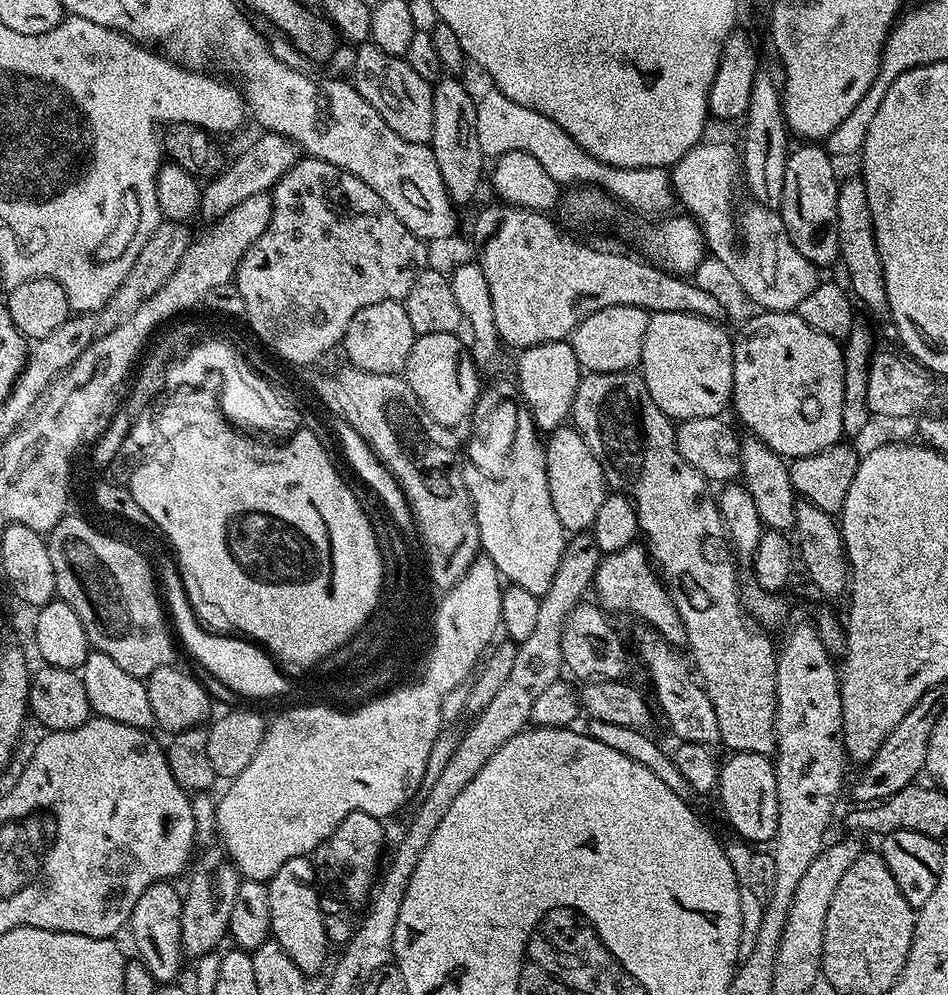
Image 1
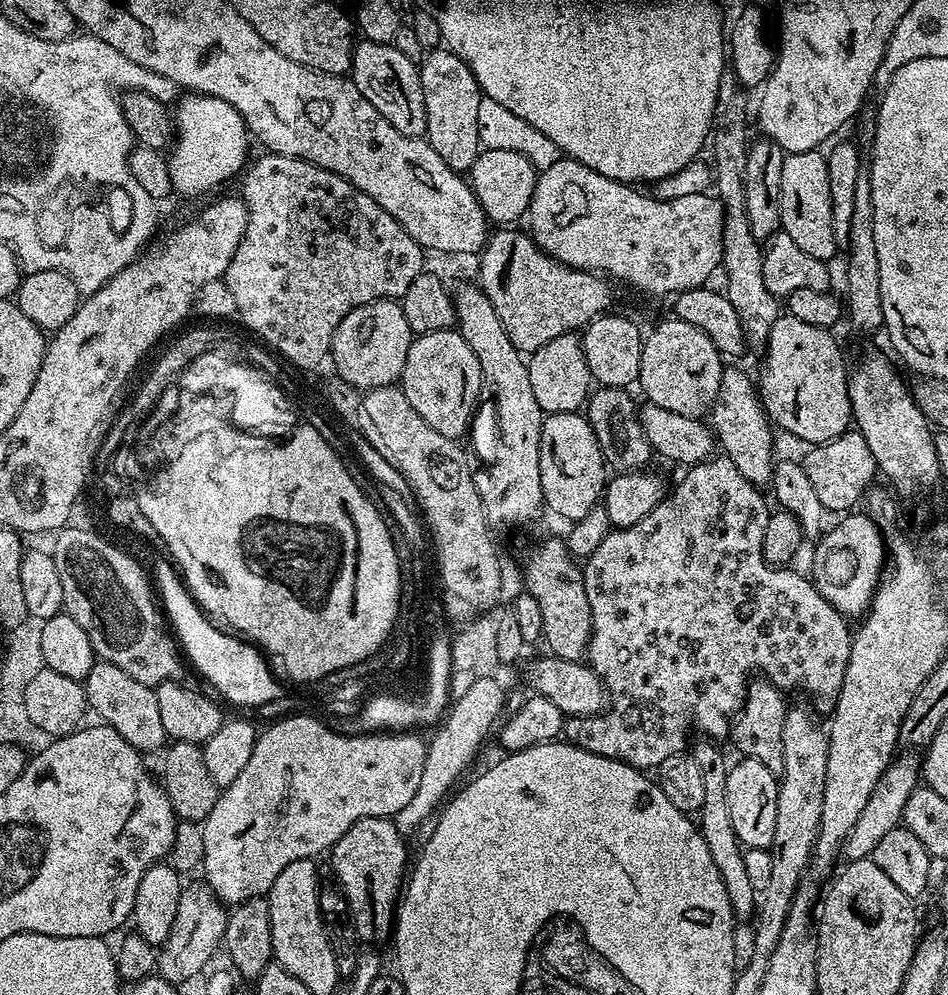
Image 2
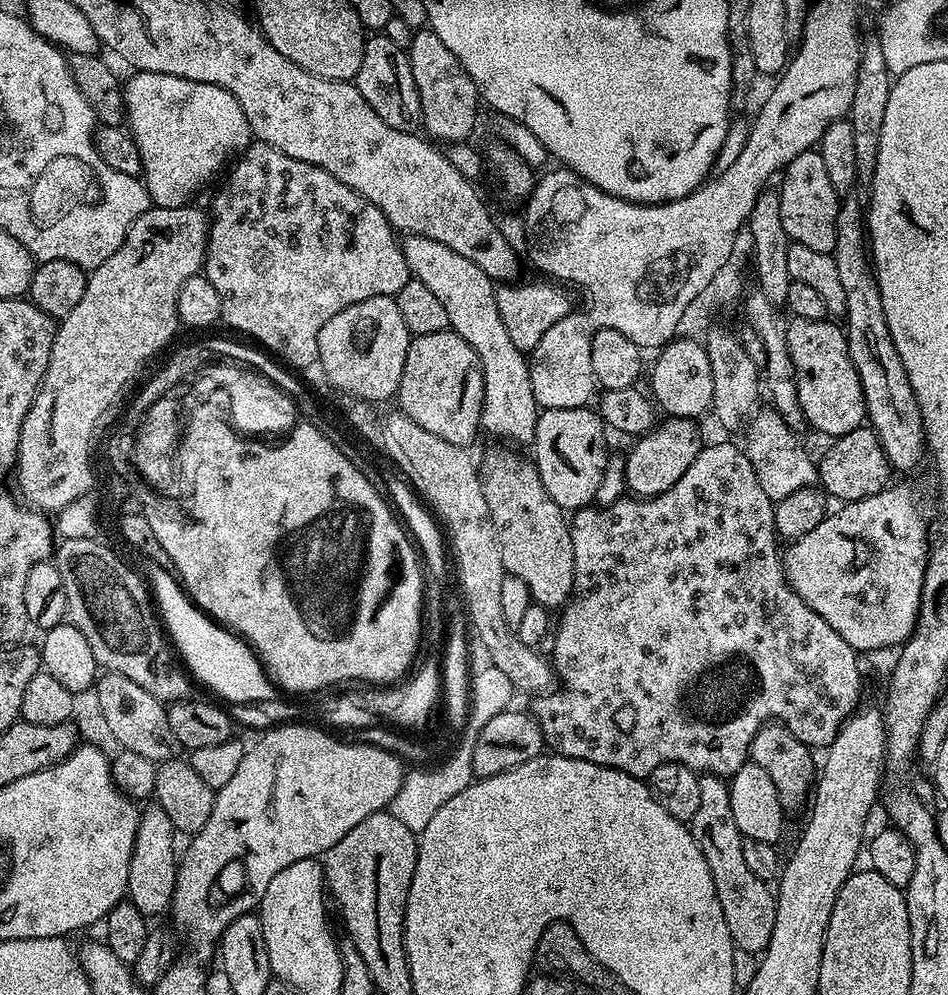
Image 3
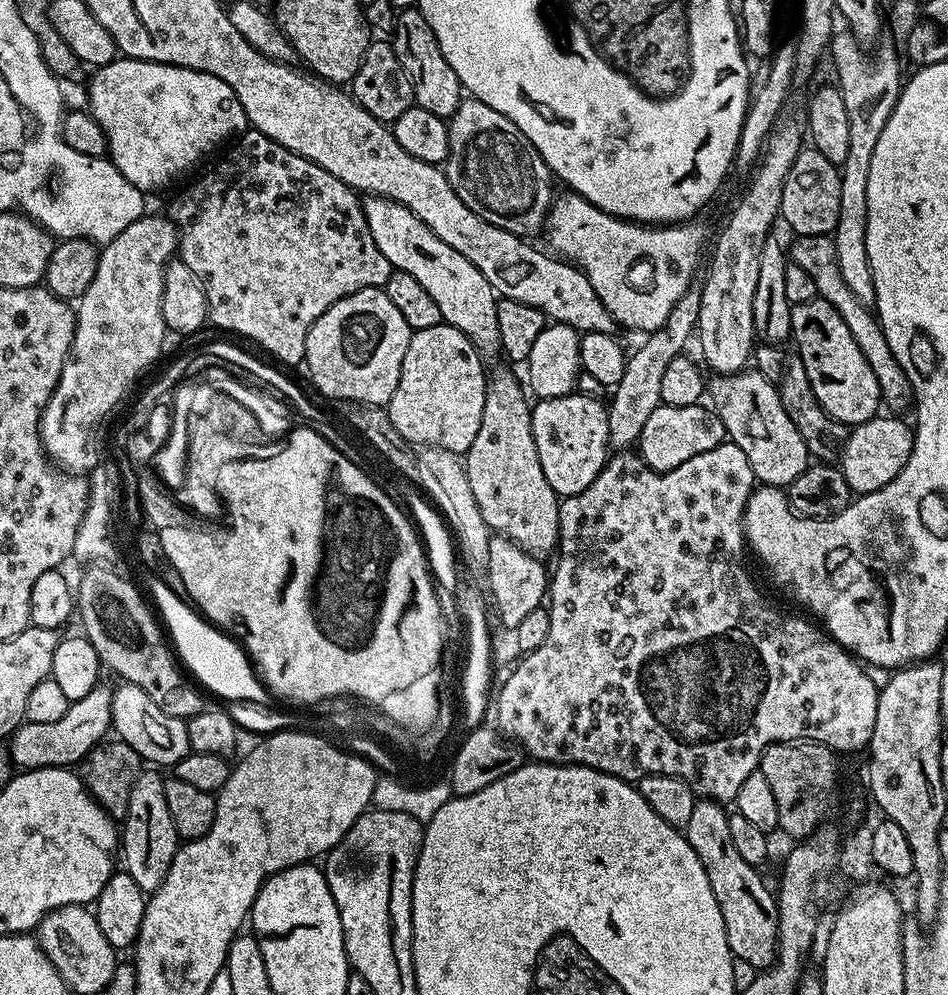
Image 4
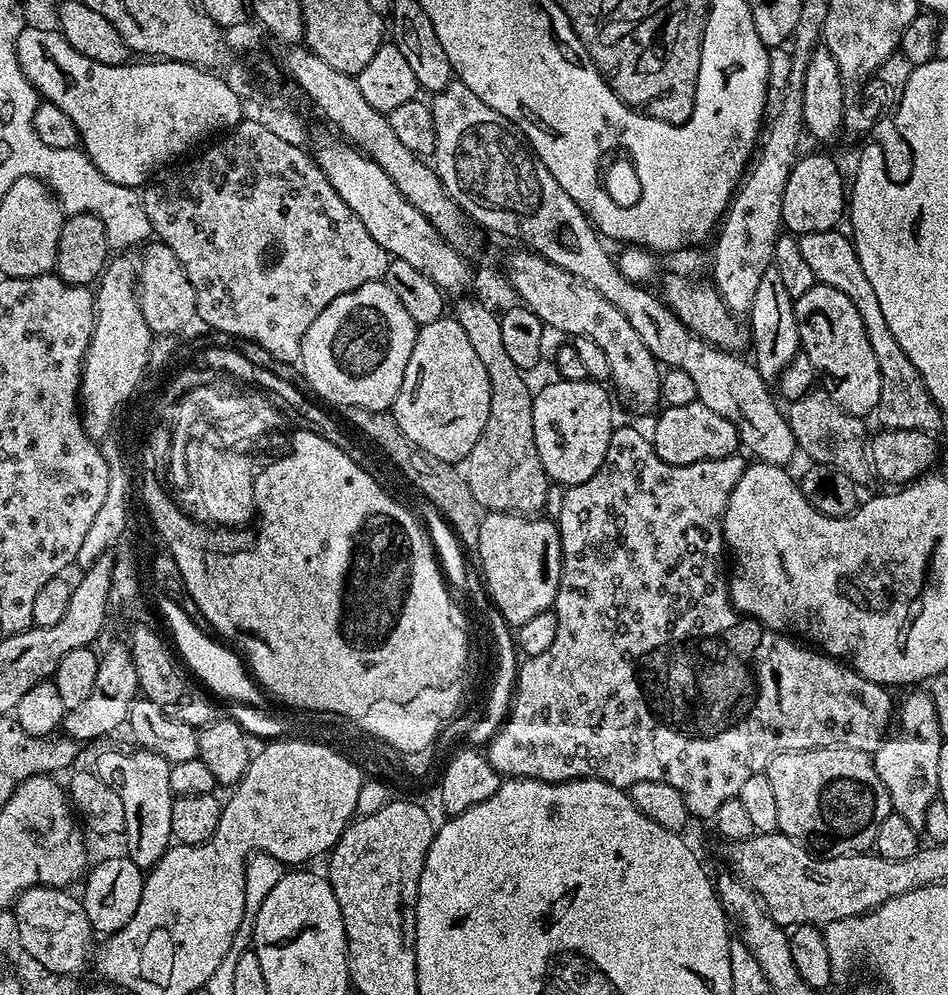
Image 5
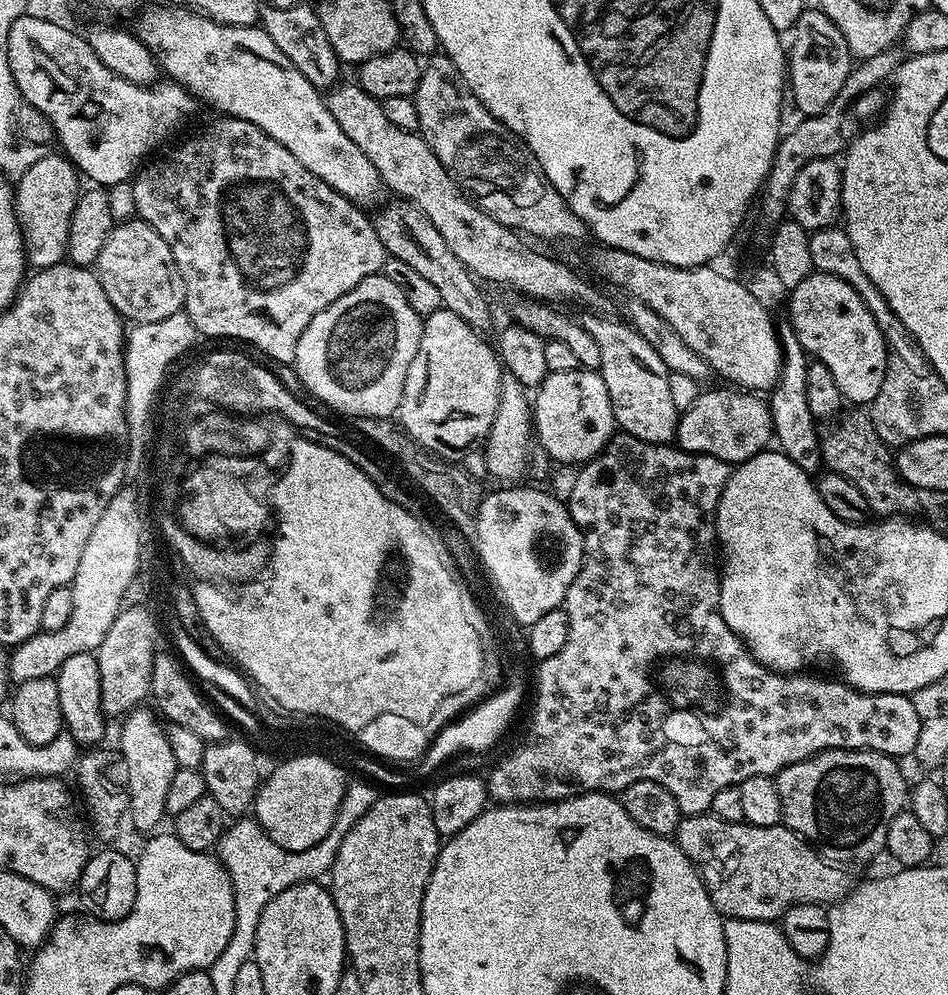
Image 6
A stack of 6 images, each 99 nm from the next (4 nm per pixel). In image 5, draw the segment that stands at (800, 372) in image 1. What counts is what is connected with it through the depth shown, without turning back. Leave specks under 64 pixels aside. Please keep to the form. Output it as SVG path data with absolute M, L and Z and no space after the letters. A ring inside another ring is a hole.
M819 282L806 290L806 294L795 297L794 303L800 347L810 358L823 389L850 415L871 417L882 394L882 374L878 370L878 358L870 350L870 338L866 338L866 326L862 314L858 314L858 306L842 290Z

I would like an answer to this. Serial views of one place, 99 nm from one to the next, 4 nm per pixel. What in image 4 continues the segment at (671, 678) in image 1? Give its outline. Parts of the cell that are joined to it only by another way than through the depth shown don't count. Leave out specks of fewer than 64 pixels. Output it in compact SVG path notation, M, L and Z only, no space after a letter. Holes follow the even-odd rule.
M697 799L690 822L682 829L690 842L694 854L702 862L706 870L706 878L710 878L710 890L714 890L714 898L718 898L718 910L722 910L722 922L726 922L726 942L730 946L733 957L750 962L757 970L769 968L776 960L776 943L778 942L778 910L776 896L764 885L759 876L757 865L746 862L738 854L730 835L729 813L724 812L723 803Z

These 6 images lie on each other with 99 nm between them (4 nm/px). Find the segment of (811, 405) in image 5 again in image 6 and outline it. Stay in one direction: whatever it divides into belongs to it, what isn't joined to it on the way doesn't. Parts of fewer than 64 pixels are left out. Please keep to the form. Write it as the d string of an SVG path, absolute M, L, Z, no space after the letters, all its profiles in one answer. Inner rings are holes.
M862 410L850 411L821 429L820 457L823 465L829 471L840 473L848 481L854 482L877 517L900 518L912 514L918 504L917 489L910 487L898 475L893 453L874 430L871 415Z

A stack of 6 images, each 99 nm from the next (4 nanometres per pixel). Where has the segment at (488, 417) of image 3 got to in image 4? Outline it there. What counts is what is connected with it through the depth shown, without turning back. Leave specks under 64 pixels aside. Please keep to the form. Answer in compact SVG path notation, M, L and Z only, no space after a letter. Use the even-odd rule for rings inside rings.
M371 194L365 195L362 203L364 217L374 238L374 246L378 246L378 250L382 250L382 258L386 258L386 262L390 262L395 271L413 276L429 292L430 298L434 298L434 303L437 304L440 311L441 321L454 326L462 334L466 334L468 341L476 347L476 351L480 353L481 357L499 357L501 355L500 334L498 332L498 310L496 309L498 297L496 291L490 286L490 282L486 282L486 278L482 278L482 270L478 270L478 266L474 266L474 262L462 258L462 254L458 254L458 250L446 246L446 242L442 242L442 238L438 238L438 234L434 234L434 230L430 230L430 226L426 226L426 222L422 222L422 218L418 218L406 206L393 200L387 200L385 196Z

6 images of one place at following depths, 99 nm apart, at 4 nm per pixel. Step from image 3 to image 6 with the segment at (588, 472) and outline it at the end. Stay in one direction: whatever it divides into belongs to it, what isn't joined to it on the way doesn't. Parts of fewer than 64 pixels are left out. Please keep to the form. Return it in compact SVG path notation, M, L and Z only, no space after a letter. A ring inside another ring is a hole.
M578 367L562 373L549 372L534 392L534 436L544 447L544 452L560 464L583 466L602 451L614 435L616 419L610 406L610 394L606 394L606 382L602 382L599 371Z

